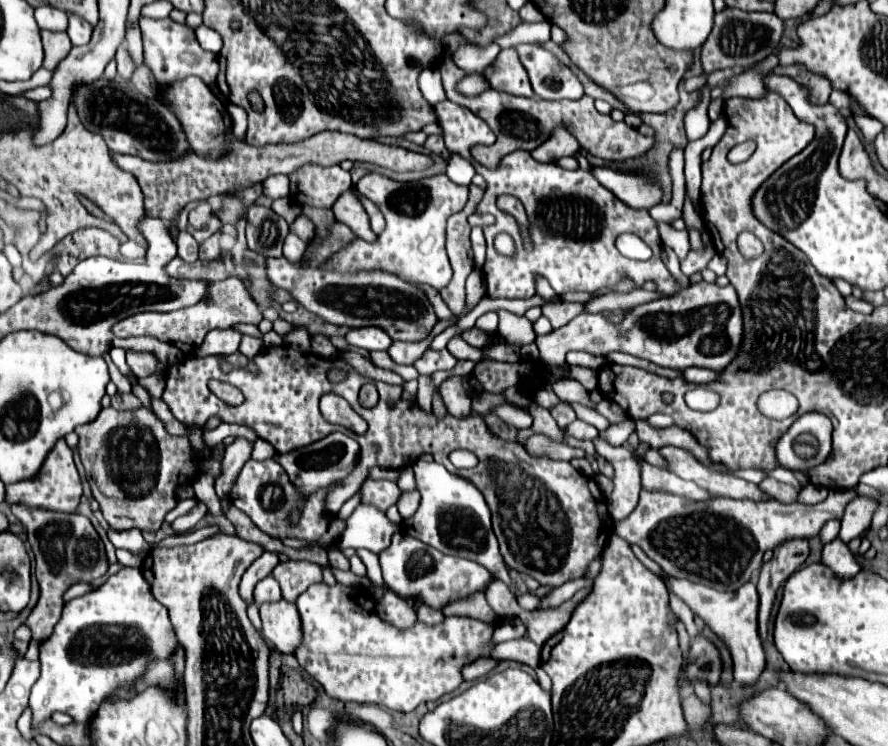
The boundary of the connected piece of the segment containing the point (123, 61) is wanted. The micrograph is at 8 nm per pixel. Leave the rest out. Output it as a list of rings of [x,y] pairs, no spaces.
[[[119,47],[119,49],[117,49],[115,61],[117,61],[117,73],[123,75],[125,79],[129,79],[131,73],[135,71],[135,65],[133,65],[133,61],[131,61],[131,57],[129,57],[129,53],[127,53],[125,47]]]

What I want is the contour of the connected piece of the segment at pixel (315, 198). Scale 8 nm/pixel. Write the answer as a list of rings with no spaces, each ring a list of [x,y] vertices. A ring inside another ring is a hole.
[[[307,165],[289,175],[291,179],[291,197],[303,205],[331,209],[337,197],[347,191],[351,175],[341,169],[323,169],[317,165]]]

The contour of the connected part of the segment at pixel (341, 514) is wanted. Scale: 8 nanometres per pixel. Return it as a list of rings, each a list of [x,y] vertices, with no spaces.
[[[359,491],[353,495],[349,500],[347,500],[341,507],[340,511],[337,514],[337,517],[340,519],[347,519],[355,510],[355,508],[361,502],[361,494]]]

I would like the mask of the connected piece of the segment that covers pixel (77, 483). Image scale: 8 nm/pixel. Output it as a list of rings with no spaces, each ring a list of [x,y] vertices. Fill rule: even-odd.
[[[59,439],[53,447],[53,451],[47,455],[43,467],[33,479],[25,479],[13,485],[7,485],[7,503],[25,503],[25,505],[35,505],[35,507],[45,507],[51,511],[63,511],[63,513],[75,513],[83,487],[81,479],[77,473],[77,467],[73,463],[73,451],[67,447],[65,439]]]

